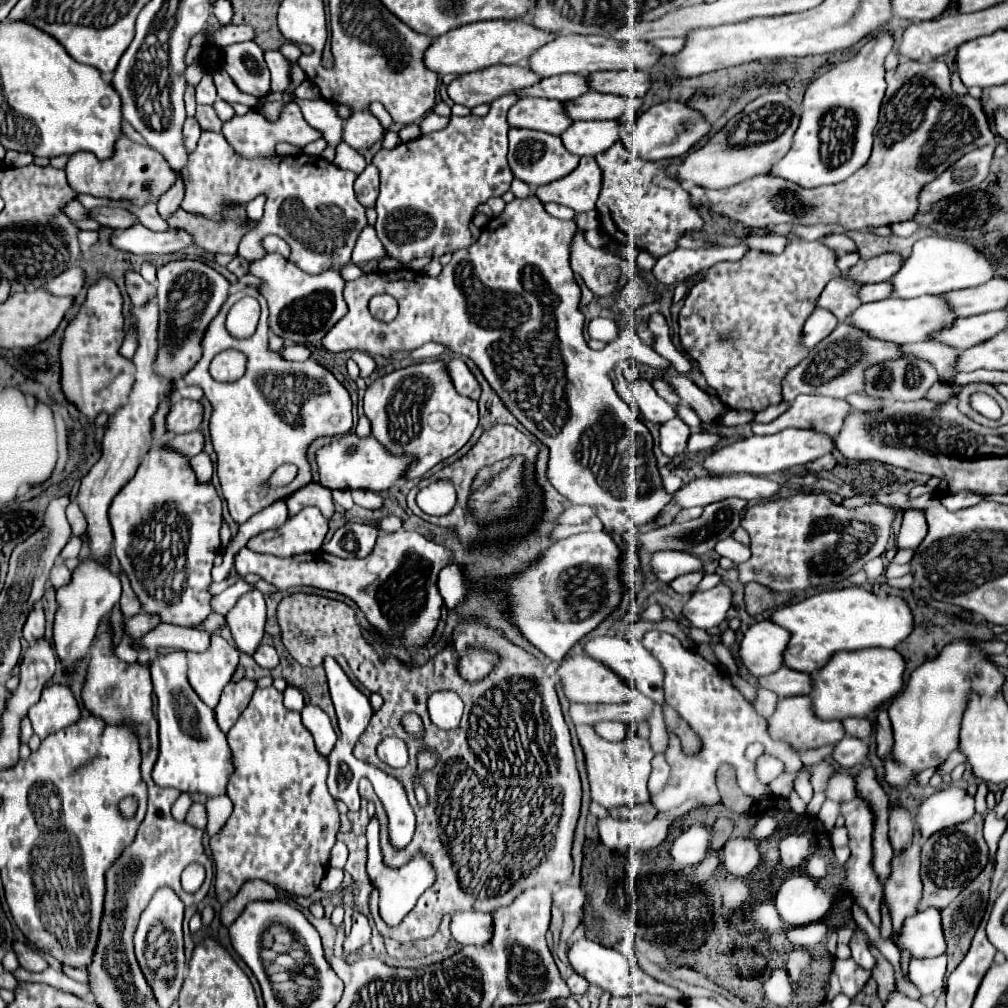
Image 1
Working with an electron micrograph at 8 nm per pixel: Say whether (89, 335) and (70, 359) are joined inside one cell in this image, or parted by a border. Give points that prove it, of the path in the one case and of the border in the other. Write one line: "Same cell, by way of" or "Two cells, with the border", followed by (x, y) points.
Same cell, by way of (75, 341)

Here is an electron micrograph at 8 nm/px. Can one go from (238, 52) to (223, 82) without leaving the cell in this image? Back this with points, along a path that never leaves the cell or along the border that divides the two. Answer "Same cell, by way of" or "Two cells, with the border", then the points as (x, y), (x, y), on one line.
Two cells, with the border (220, 68), (223, 68), (231, 76), (235, 85), (242, 92), (250, 93), (260, 100)

